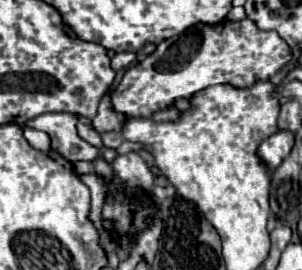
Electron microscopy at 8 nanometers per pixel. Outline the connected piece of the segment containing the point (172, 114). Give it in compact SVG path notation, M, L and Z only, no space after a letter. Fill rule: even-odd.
M167 108L167 110L159 110L153 114L155 122L177 122L181 116L181 112L177 108Z

